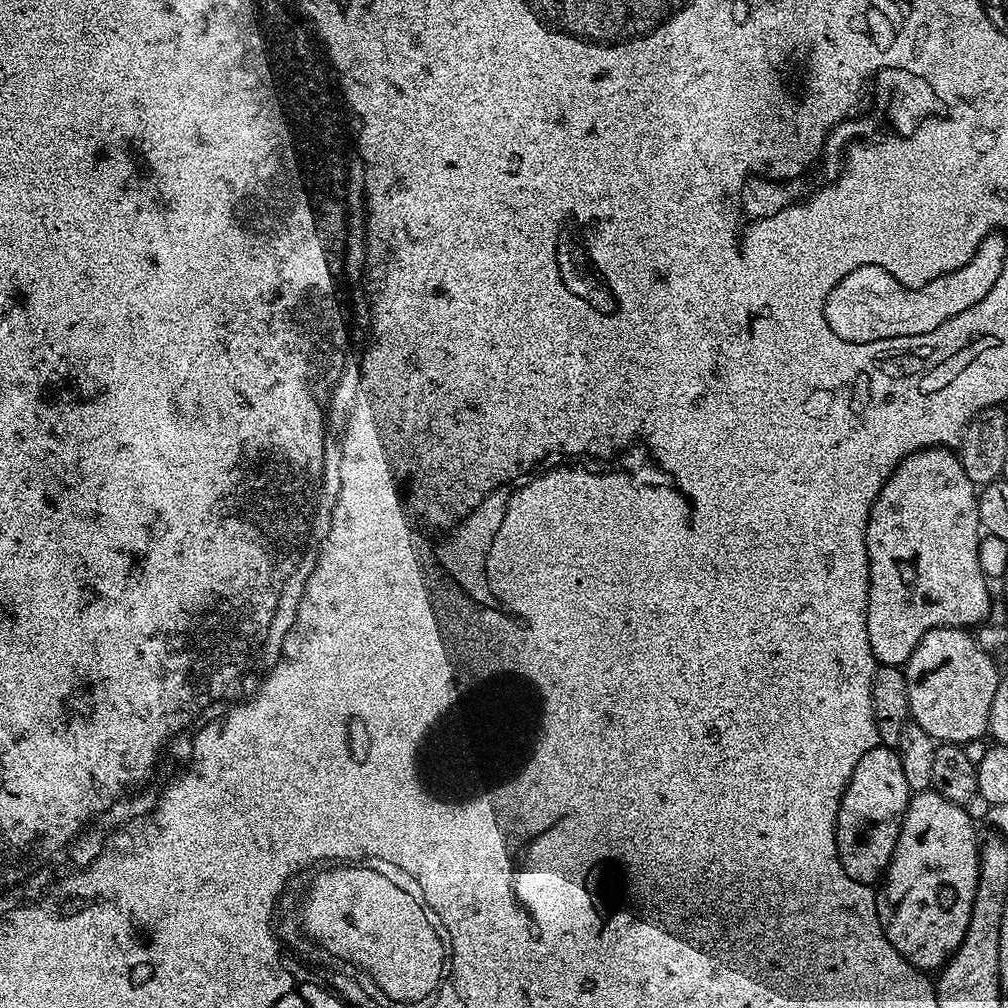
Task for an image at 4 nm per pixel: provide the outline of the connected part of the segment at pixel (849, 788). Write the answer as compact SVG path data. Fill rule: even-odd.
M883 746L871 748L854 766L854 774L850 774L850 782L844 788L844 793L838 806L836 815L836 849L838 858L842 862L842 870L850 874L863 884L875 885L876 879L887 873L888 865L892 862L894 846L898 842L900 827L904 821L904 815L908 809L910 789L906 782L906 774L902 774L902 762L899 751Z

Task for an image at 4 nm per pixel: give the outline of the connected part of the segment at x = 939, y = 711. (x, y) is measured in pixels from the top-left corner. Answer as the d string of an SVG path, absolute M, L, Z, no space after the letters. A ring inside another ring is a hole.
M936 627L927 631L904 665L908 709L913 723L922 726L922 730L939 743L968 746L971 740L978 739L980 735L983 737L988 730L990 706L994 706L994 690L998 690L1002 679L1001 673L996 673L996 664L992 660L995 659L980 649L975 635L967 629Z

